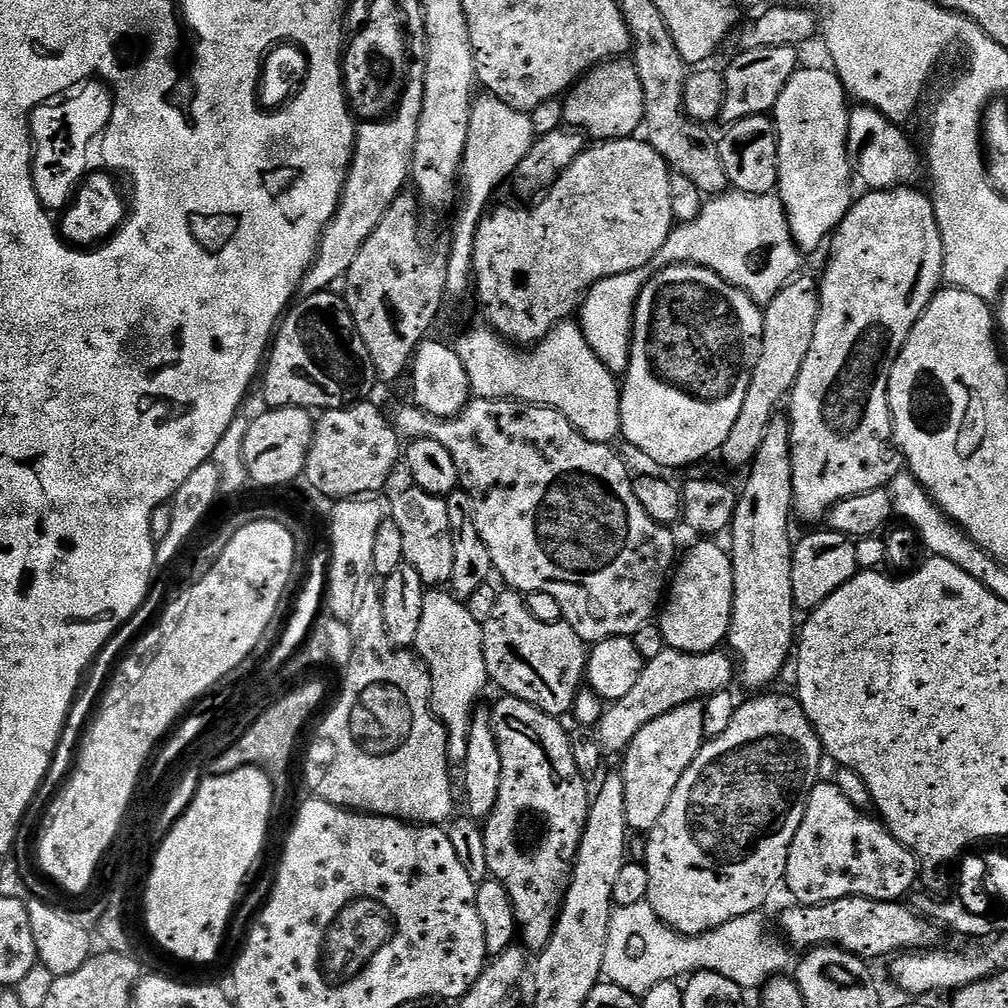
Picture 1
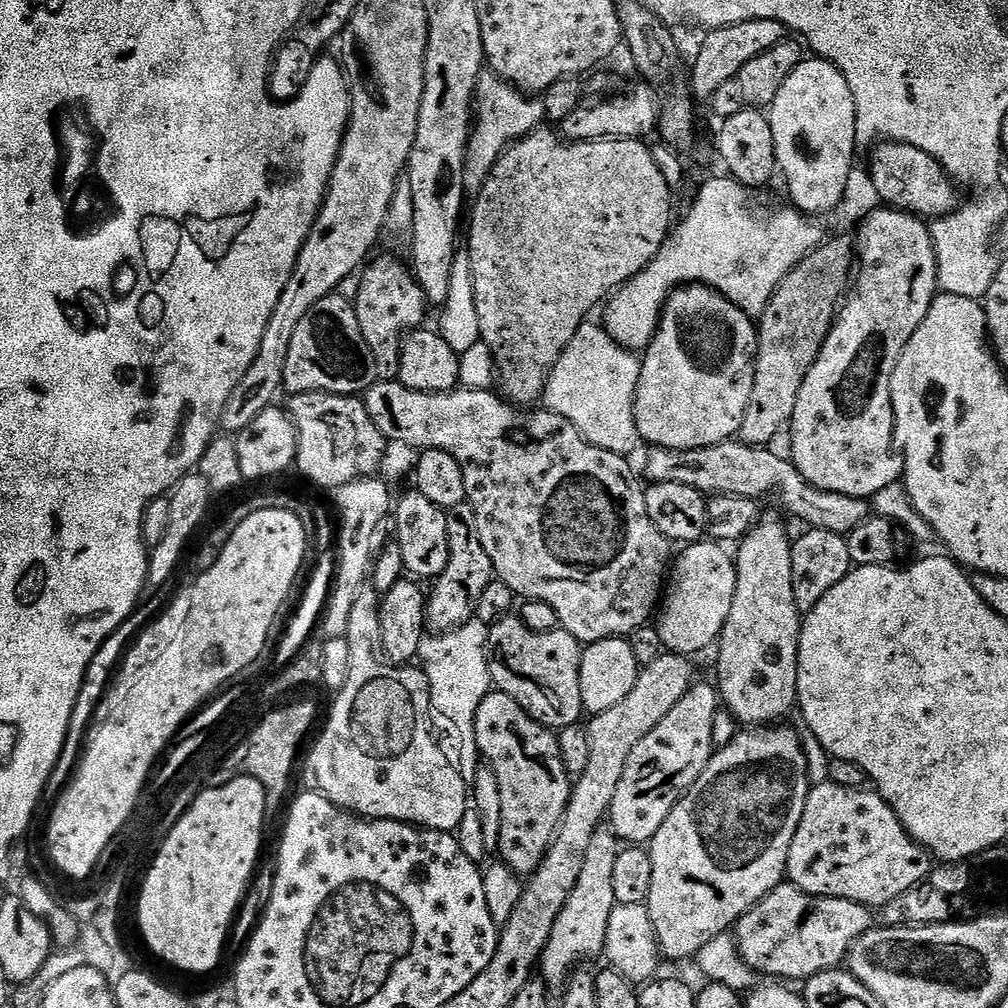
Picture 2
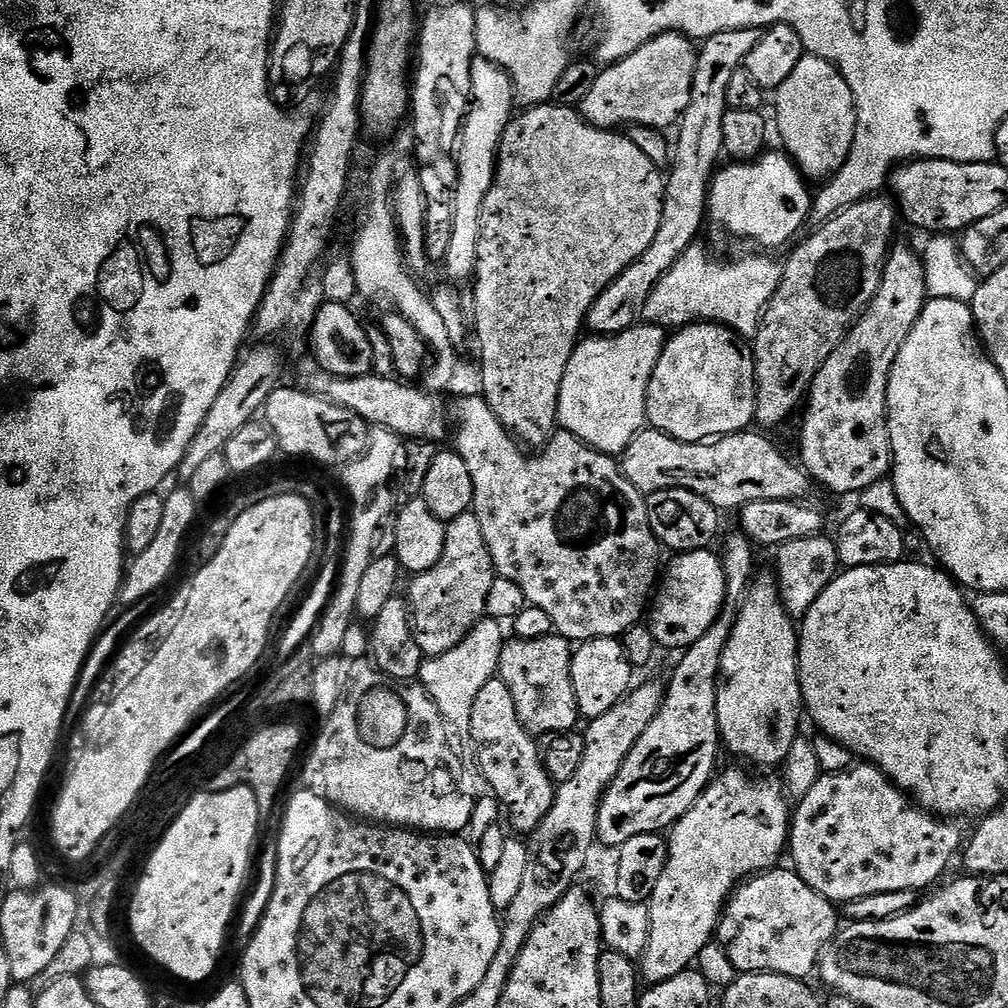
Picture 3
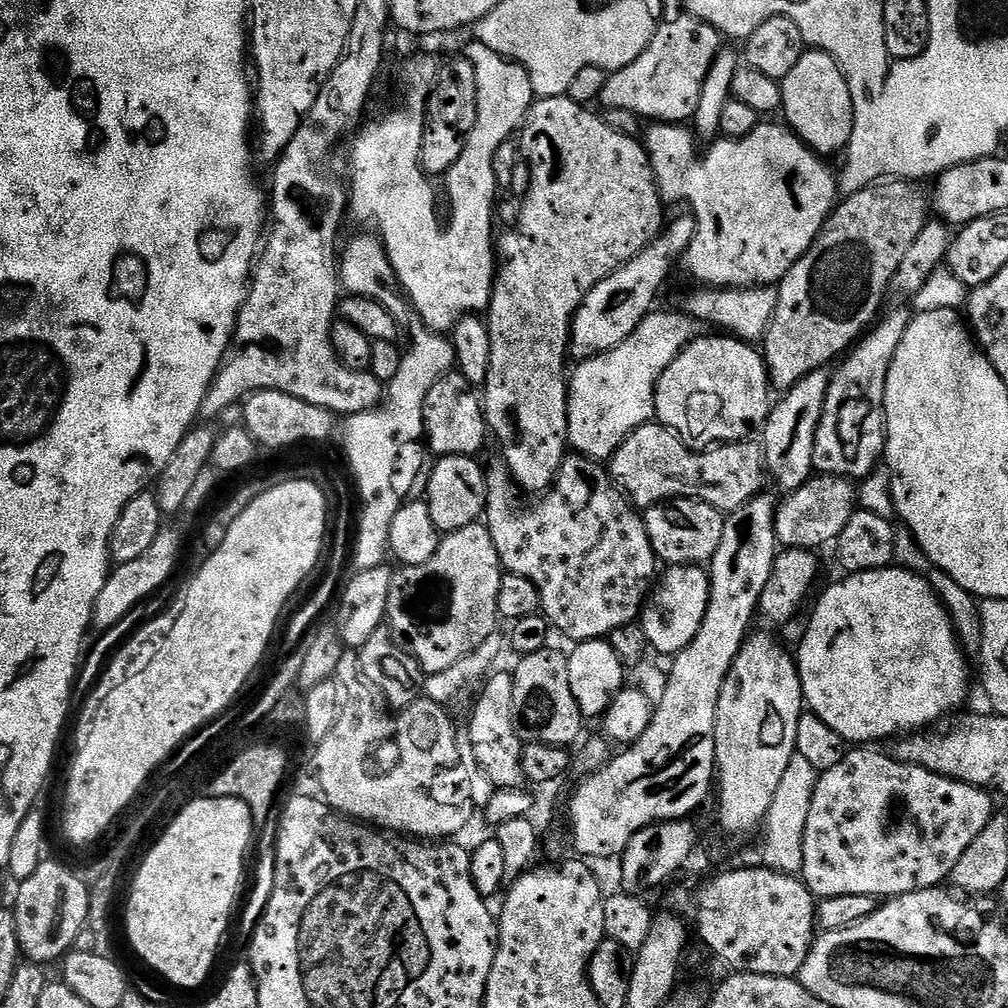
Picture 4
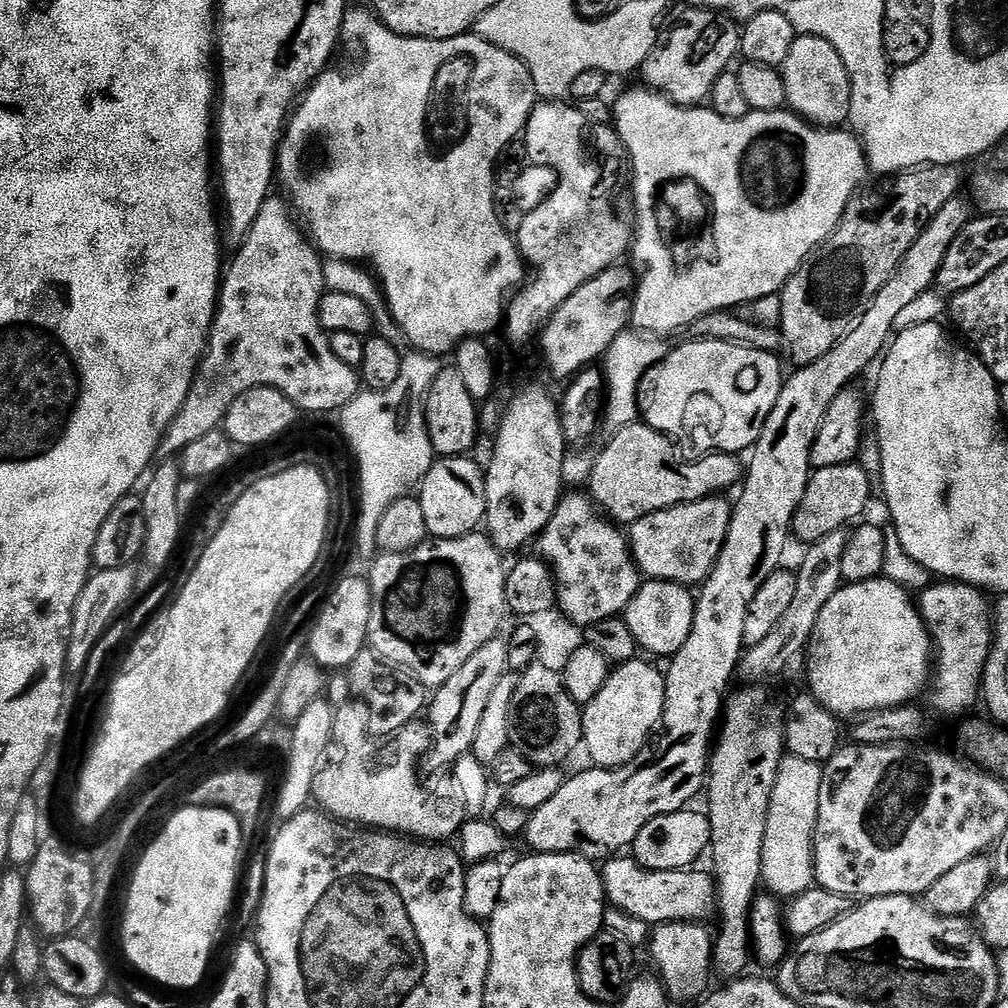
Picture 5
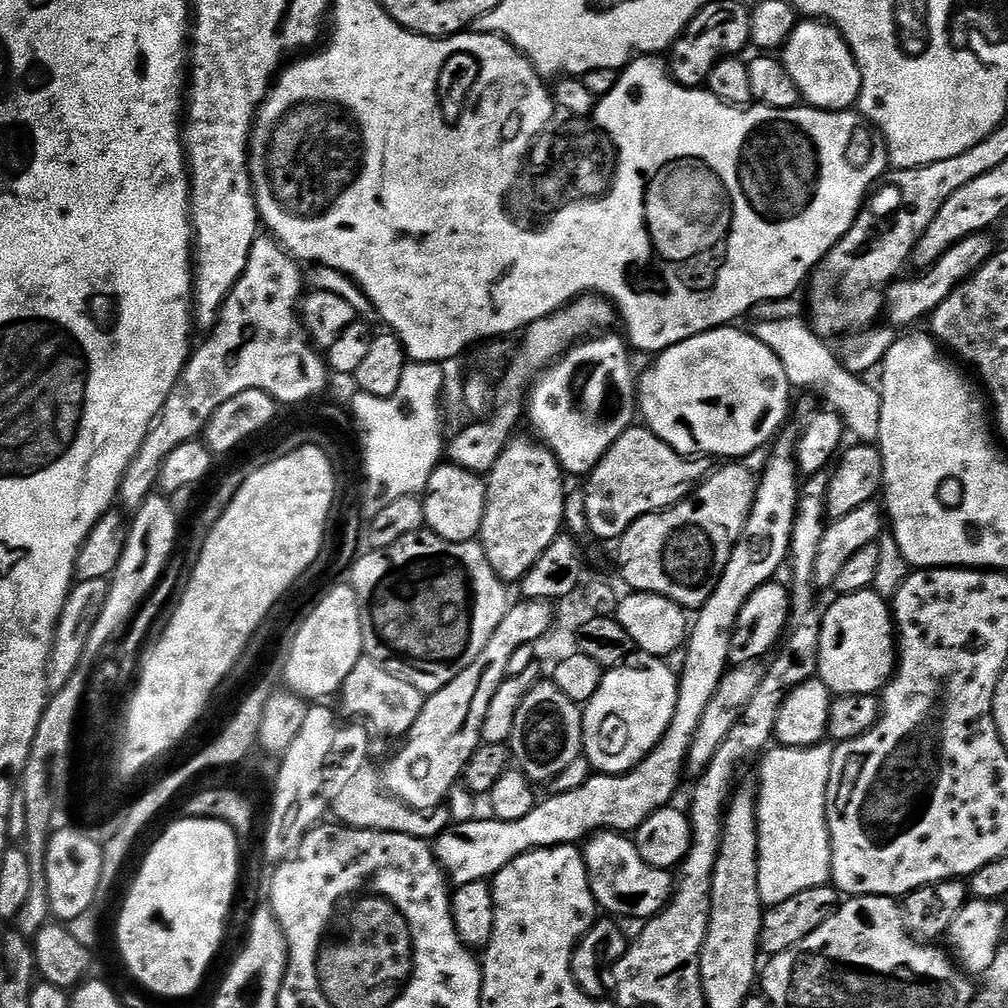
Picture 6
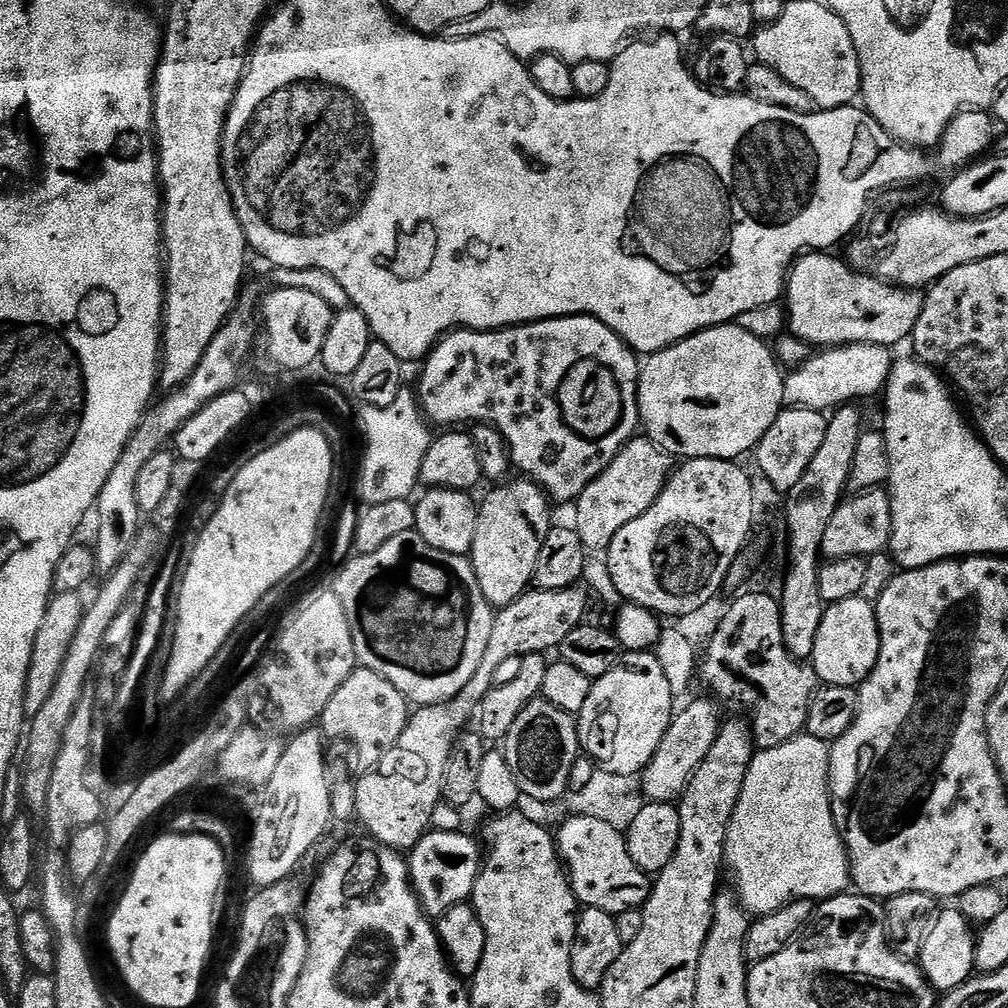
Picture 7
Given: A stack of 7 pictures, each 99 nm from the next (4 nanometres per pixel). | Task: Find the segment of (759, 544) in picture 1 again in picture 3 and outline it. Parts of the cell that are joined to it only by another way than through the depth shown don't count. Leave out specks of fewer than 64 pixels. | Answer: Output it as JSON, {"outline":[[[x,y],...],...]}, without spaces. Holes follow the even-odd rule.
{"outline":[[[763,574],[757,575],[755,579],[753,579],[751,588],[748,589],[748,595],[744,598],[744,603],[740,605],[740,611],[736,613],[736,621],[734,622],[734,626],[732,627],[732,634],[728,639],[726,646],[724,647],[724,653],[722,654],[722,662],[720,663],[720,679],[716,681],[716,725],[720,728],[720,739],[726,745],[727,751],[728,748],[730,751],[733,752],[736,756],[741,756],[744,761],[747,762],[749,765],[757,764],[757,769],[760,770],[772,770],[775,766],[783,765],[784,760],[790,754],[790,746],[794,746],[794,742],[796,741],[798,733],[801,731],[800,728],[800,712],[802,716],[802,709],[804,708],[804,695],[802,694],[802,690],[800,689],[800,641],[798,639],[798,628],[797,625],[794,623],[793,617],[789,616],[788,611],[784,608],[784,603],[780,600],[780,588],[776,584],[776,577],[775,575],[768,574],[768,576],[763,576]]]}

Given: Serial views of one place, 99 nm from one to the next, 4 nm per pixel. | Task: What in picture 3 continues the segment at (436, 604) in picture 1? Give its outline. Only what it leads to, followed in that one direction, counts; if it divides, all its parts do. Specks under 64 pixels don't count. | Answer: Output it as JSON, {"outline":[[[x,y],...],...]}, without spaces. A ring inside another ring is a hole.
{"outline":[[[486,616],[476,624],[474,630],[454,650],[444,655],[425,659],[420,667],[419,681],[427,689],[429,696],[439,708],[445,721],[465,742],[471,741],[470,714],[473,713],[474,698],[486,682],[495,679],[500,667],[501,650],[506,643],[506,635],[501,621]]]}

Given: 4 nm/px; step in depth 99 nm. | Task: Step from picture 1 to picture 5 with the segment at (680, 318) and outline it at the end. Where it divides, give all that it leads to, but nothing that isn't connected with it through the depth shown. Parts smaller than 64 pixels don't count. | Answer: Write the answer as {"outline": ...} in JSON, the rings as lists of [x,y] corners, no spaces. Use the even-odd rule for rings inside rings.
{"outline":[[[692,338],[689,341],[681,348],[673,347],[666,359],[658,362],[642,378],[638,386],[638,406],[643,423],[681,445],[684,443],[697,448],[700,454],[747,453],[758,442],[762,426],[766,426],[770,410],[774,410],[774,402],[778,402],[782,383],[779,362],[772,352],[747,348],[744,344],[703,338]]]}

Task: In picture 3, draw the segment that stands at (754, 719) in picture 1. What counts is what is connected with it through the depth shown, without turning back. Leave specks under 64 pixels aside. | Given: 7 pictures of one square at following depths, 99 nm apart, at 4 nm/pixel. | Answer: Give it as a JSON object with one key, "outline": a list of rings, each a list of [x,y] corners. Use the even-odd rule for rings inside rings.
{"outline":[[[747,767],[744,768],[728,768],[724,773],[721,771],[719,774],[713,775],[712,779],[708,781],[707,786],[704,787],[703,794],[694,802],[694,806],[690,806],[690,810],[686,810],[683,818],[676,821],[667,833],[668,861],[666,862],[666,870],[662,870],[662,878],[658,878],[658,886],[654,886],[654,894],[648,899],[648,941],[646,942],[644,955],[638,961],[638,968],[642,973],[642,980],[645,985],[651,986],[666,982],[667,979],[674,978],[679,972],[685,972],[691,969],[699,961],[700,951],[708,944],[713,943],[714,933],[720,927],[720,918],[724,915],[724,906],[728,903],[729,896],[745,880],[768,871],[769,868],[773,867],[779,861],[776,859],[780,855],[785,855],[788,842],[788,829],[790,827],[790,804],[788,808],[789,797],[786,795],[786,785],[779,775],[756,774],[760,776],[751,776],[747,772],[749,769]]]}

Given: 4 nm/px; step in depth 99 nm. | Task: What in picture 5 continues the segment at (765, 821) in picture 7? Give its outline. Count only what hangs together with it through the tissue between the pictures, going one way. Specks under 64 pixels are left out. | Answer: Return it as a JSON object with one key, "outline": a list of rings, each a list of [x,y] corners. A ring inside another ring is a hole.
{"outline":[[[785,755],[780,764],[766,818],[760,871],[763,887],[777,898],[791,898],[813,887],[816,867],[812,843],[818,822],[818,794],[822,790],[823,777],[823,767],[806,762],[806,758]]]}

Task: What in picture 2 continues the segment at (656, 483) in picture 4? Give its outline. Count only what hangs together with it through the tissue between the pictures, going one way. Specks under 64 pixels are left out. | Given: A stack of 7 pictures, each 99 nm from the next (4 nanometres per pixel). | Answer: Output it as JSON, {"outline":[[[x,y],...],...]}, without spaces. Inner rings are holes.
{"outline":[[[739,439],[723,440],[709,448],[695,448],[689,452],[652,448],[644,460],[644,472],[652,482],[682,482],[705,494],[734,494],[735,496],[777,496],[780,504],[792,516],[805,520],[808,528],[830,530],[847,537],[870,515],[867,499],[850,492],[827,492],[806,482],[791,459],[779,456],[768,446],[741,444]]]}

